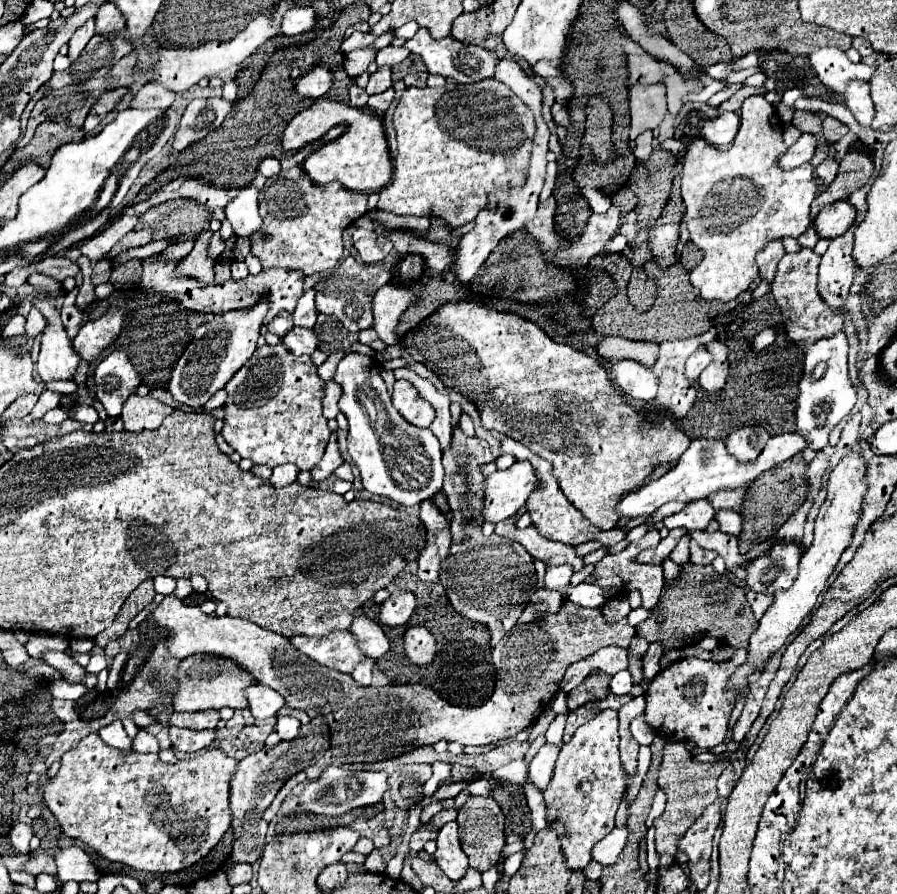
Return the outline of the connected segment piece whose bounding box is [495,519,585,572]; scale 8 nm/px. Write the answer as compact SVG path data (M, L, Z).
M505 519L495 525L495 535L521 543L535 559L541 559L549 567L567 563L573 567L574 572L577 572L585 566L583 559L575 555L573 547L545 539L533 525L529 525L527 529L515 529L515 521Z

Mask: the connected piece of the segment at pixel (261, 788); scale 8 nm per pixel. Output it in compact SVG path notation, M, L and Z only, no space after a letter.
M313 719L311 723L303 725L299 731L301 733L297 735L297 739L289 743L279 743L273 749L263 747L261 751L239 761L237 773L233 775L233 783L231 783L231 815L233 815L231 825L235 827L235 841L229 863L223 867L225 873L229 873L235 863L251 865L261 857L261 847L265 847L265 831L267 831L267 823L261 819L263 811L271 805L275 793L291 775L303 771L305 763L313 763L321 759L325 749L329 747L329 729L325 727L323 719Z

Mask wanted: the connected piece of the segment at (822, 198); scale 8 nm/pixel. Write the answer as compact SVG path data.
M849 151L839 163L839 173L835 181L825 189L825 193L819 193L811 203L811 219L815 219L815 213L821 207L847 199L851 193L861 189L869 181L871 173L873 173L871 157L859 151Z

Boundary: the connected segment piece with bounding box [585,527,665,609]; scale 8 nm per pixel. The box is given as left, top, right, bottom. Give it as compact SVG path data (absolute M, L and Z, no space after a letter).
M651 527L639 541L631 543L629 547L625 547L621 553L615 553L615 555L605 555L597 565L595 569L591 571L591 575L585 579L585 583L591 583L591 585L599 585L601 589L609 591L609 597L627 597L633 591L639 591L641 593L641 599L643 599L643 607L645 609L653 609L659 601L659 595L661 595L661 589L665 585L665 577L663 577L663 569L661 565L649 565L649 563L639 563L637 561L637 555L645 549L655 549L659 545L661 537L659 537L659 529Z

